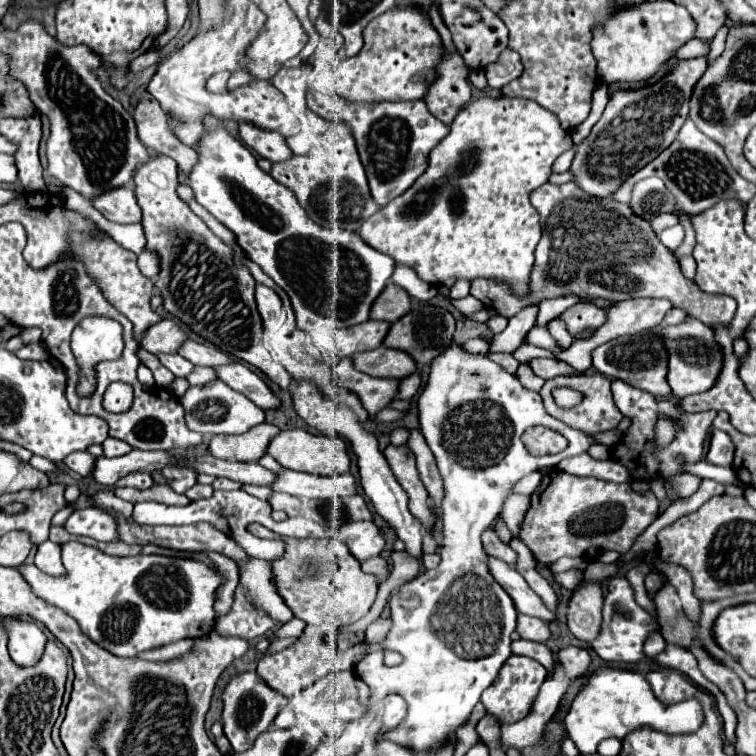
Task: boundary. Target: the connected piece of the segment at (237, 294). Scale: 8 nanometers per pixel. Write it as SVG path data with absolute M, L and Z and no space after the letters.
M155 153L133 177L135 197L141 207L143 233L147 239L145 249L159 257L159 275L155 287L161 291L163 307L187 323L197 335L217 345L221 351L231 353L249 365L261 369L281 389L291 385L291 375L281 363L275 363L263 347L263 321L255 305L255 281L249 269L235 261L235 253L189 209L177 195L177 163Z

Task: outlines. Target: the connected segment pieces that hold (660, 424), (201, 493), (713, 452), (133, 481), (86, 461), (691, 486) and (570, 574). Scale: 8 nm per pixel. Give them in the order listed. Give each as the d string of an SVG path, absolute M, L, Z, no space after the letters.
M661 417L655 425L655 431L657 431L657 443L659 445L667 445L667 441L671 441L673 433L675 433L675 423L671 419L665 419Z
M193 485L193 489L189 489L187 493L185 493L191 501L197 501L197 499L207 499L207 497L211 497L213 495L213 487L211 485Z
M713 431L711 435L711 443L709 443L709 453L707 453L707 461L713 465L721 465L721 467L731 467L733 463L733 453L735 453L735 445L731 441L731 437L723 431Z
M129 473L115 483L115 487L137 487L137 489L149 489L151 485L153 479L149 473Z
M77 451L77 453L69 453L63 461L69 469L77 471L81 477L89 477L89 469L93 469L93 455L89 455L87 451Z
M683 473L681 477L677 477L677 489L681 489L681 499L693 495L701 485L701 477L699 475L691 475L691 473Z
M565 571L565 573L555 573L553 579L557 585L565 587L565 589L573 589L573 585L577 585L577 577L581 577L581 571Z

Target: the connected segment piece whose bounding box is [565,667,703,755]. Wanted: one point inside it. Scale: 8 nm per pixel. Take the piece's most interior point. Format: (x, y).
(614, 702)

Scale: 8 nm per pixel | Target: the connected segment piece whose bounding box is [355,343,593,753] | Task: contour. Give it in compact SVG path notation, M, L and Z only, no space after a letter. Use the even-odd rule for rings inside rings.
M453 343L443 355L431 361L429 369L431 371L427 385L423 387L417 403L421 433L431 453L435 455L437 467L445 481L445 501L441 505L443 529L437 551L441 555L441 563L439 567L423 571L413 581L405 583L389 601L393 625L383 641L383 647L401 653L403 663L397 667L385 667L383 663L379 663L379 671L375 671L373 655L369 655L355 667L355 673L369 685L375 705L381 705L385 695L389 693L399 693L407 701L407 719L397 731L391 731L387 737L415 753L437 749L459 729L459 725L467 721L469 713L479 703L481 693L495 681L501 665L511 655L511 629L515 631L517 611L507 591L489 573L489 555L481 547L481 529L485 529L485 525L493 525L495 517L503 509L505 497L521 477L537 471L539 467L557 465L561 459L579 455L587 451L589 445L593 445L591 435L575 431L565 423L553 419L545 411L539 393L525 389L517 377L509 377L509 373L505 373L487 355L473 355L465 351L459 343ZM531 425L545 425L561 433L568 441L567 449L557 455L531 455L521 443L523 431Z

